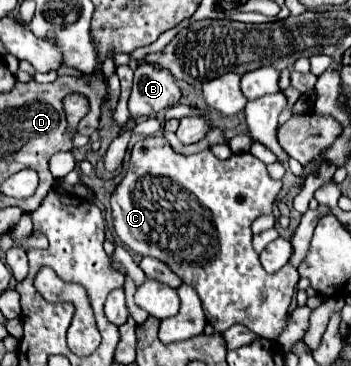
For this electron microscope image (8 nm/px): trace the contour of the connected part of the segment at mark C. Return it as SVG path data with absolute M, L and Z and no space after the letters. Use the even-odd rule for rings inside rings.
M155 134L139 140L131 150L127 174L111 194L113 224L125 248L139 256L151 256L165 262L177 276L181 276L183 284L197 290L205 318L215 332L225 332L233 324L245 324L259 336L275 340L285 328L285 316L299 274L291 264L275 274L261 268L259 255L251 246L251 224L255 218L273 212L279 192L281 180L273 180L267 174L267 166L249 152L233 154L227 160L215 158L211 150L183 156L169 146L163 134Z

